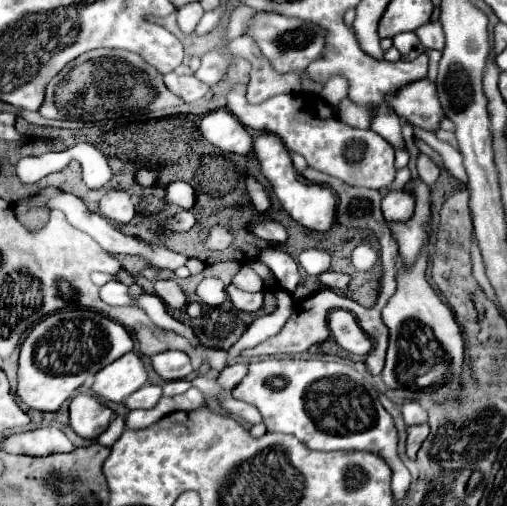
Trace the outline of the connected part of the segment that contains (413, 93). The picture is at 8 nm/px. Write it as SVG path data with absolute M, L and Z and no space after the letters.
M429 79L405 85L403 89L387 97L387 105L391 105L395 113L407 119L411 125L433 133L439 129L439 123L445 117L435 83L431 83Z

